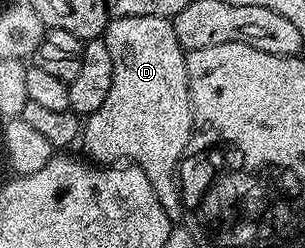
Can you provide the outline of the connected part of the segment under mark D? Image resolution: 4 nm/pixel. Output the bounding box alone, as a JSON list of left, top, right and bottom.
[80,16,194,222]

